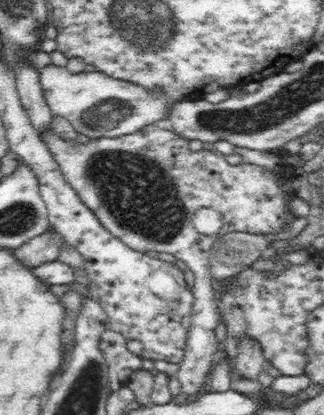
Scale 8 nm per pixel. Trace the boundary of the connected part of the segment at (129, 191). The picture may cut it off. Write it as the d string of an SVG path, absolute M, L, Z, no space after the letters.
M149 124L143 129L120 137L90 139L87 144L65 140L54 130L40 135L51 155L58 163L67 183L77 192L81 201L93 211L101 225L117 236L135 251L147 253L171 253L185 262L195 275L192 292L194 302L183 359L178 363L175 377L181 383L181 398L203 392L207 373L213 365L213 353L217 351L215 327L219 323L219 311L215 291L211 286L214 279L210 273L210 253L212 245L222 235L230 231L247 233L278 233L285 228L285 193L274 179L272 171L252 163L230 165L225 156L217 150L192 151L189 140L173 130L160 129Z

